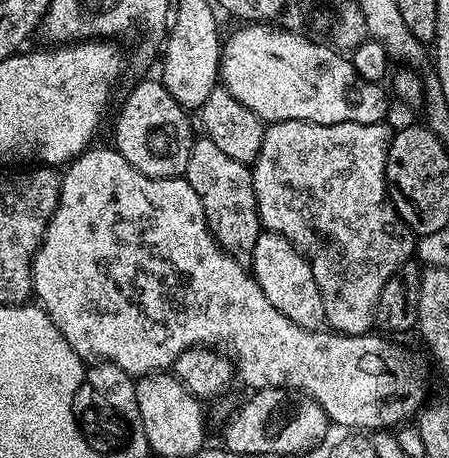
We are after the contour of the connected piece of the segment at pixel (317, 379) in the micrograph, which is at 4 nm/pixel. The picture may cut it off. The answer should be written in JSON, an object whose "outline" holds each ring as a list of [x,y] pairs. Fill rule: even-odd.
{"outline":[[[88,148],[74,159],[62,171],[61,177],[63,183],[61,184],[61,192],[59,193],[59,207],[53,212],[53,216],[47,222],[47,231],[43,237],[43,243],[37,248],[35,253],[35,259],[31,262],[31,289],[34,297],[37,299],[38,305],[43,307],[44,312],[51,317],[53,324],[59,329],[59,334],[65,336],[65,340],[69,344],[69,348],[73,348],[73,352],[77,352],[77,356],[82,358],[84,363],[95,364],[100,360],[105,362],[112,362],[117,368],[121,368],[125,373],[132,376],[146,376],[148,374],[157,374],[166,371],[168,368],[174,367],[177,356],[181,356],[181,352],[186,350],[192,350],[194,346],[201,346],[204,348],[222,348],[233,359],[233,370],[245,385],[251,386],[252,391],[266,390],[267,387],[281,388],[282,390],[297,390],[300,394],[307,394],[310,398],[315,399],[318,402],[319,407],[327,414],[328,419],[332,423],[335,422],[339,426],[347,426],[343,428],[354,428],[359,432],[379,432],[384,428],[395,428],[398,422],[403,422],[406,418],[414,419],[418,415],[421,407],[428,401],[427,398],[427,382],[423,379],[423,374],[419,371],[419,366],[402,350],[399,346],[394,346],[391,342],[386,342],[383,338],[378,338],[375,332],[368,332],[366,334],[337,334],[327,328],[320,328],[317,330],[306,330],[301,328],[297,324],[293,324],[293,320],[289,320],[289,316],[281,316],[281,312],[277,312],[277,308],[273,308],[273,304],[269,304],[269,300],[265,297],[265,292],[261,292],[261,288],[256,284],[254,278],[251,277],[248,267],[243,266],[238,257],[233,254],[226,254],[217,244],[217,240],[211,235],[210,228],[207,227],[207,221],[205,220],[205,208],[201,208],[201,196],[197,196],[197,192],[193,192],[191,185],[187,183],[186,177],[180,176],[178,178],[150,178],[145,176],[137,168],[133,168],[133,164],[129,164],[129,160],[125,160],[125,156],[121,156],[118,150],[114,148],[108,148],[108,150],[95,150],[96,148]]]}

